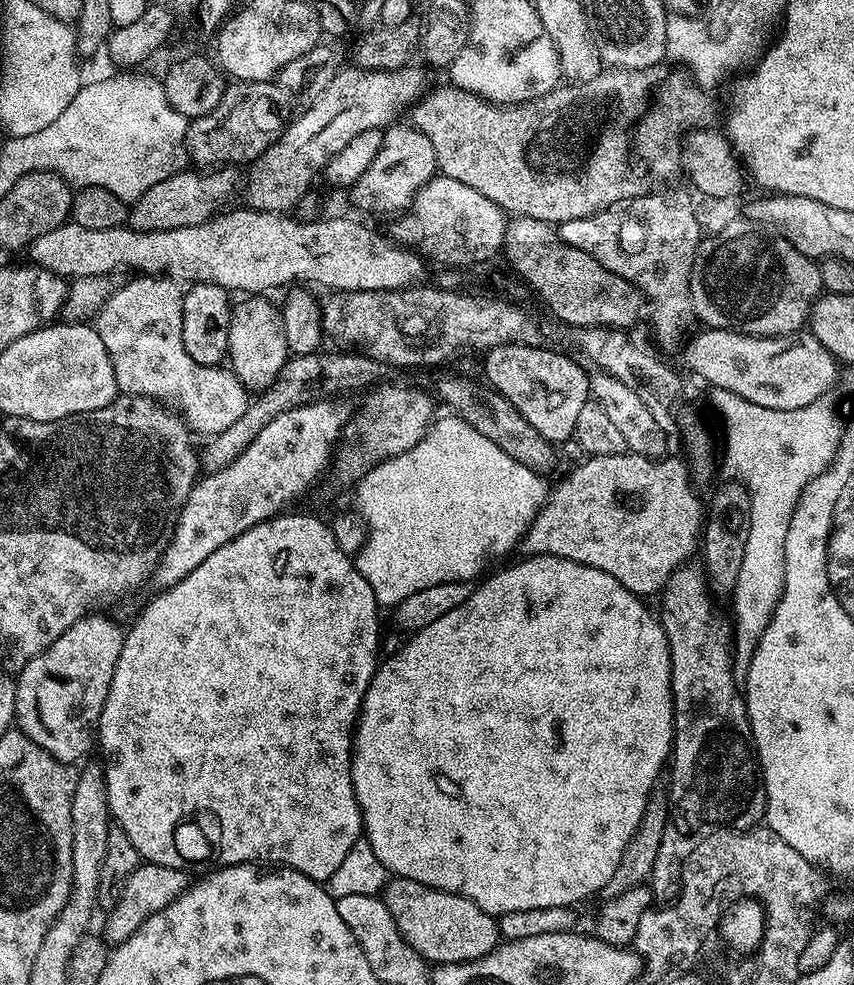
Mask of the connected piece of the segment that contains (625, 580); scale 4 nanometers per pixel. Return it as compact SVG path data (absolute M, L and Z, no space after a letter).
M632 451L619 452L618 454L610 454L609 456L588 456L585 464L580 464L565 480L557 482L556 486L549 491L548 498L541 505L540 512L532 520L532 524L528 527L524 535L521 536L520 550L526 556L556 556L573 560L579 564L585 564L591 568L602 570L606 574L610 574L610 578L614 578L622 586L626 586L626 590L630 590L635 596L641 598L649 598L661 591L664 584L672 577L673 572L685 563L684 560L692 552L692 543L698 540L698 520L696 524L696 515L701 515L702 504L696 501L692 494L693 483L690 481L690 472L686 467L685 461L670 460L671 458L652 459L634 453Z

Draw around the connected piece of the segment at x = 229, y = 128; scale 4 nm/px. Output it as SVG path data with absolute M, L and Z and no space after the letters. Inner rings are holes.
M317 46L306 55L290 62L281 72L276 73L274 79L229 83L218 104L205 116L199 116L189 123L186 141L187 159L192 159L196 163L193 165L200 170L211 170L221 166L241 166L240 164L248 166L259 160L261 154L272 145L273 138L279 137L289 122L298 119L312 105L312 99L316 94L326 90L326 86L336 75L337 65L341 63L340 56L324 47Z

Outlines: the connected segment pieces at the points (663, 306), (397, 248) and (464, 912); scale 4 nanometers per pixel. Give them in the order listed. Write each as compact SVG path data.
M671 188L637 196L623 206L610 208L607 212L595 212L586 218L574 218L558 228L560 239L593 256L603 268L632 284L647 303L648 300L652 303L652 332L664 344L678 339L680 331L688 324L688 316L690 320L693 315L690 274L696 248L702 239L700 224L696 221L696 208L692 205L693 193Z
M240 206L237 212L227 212L217 214L198 226L186 226L165 232L138 232L131 226L114 230L86 230L86 226L69 222L32 241L31 263L35 267L45 268L53 276L65 278L102 276L113 274L112 272L118 271L119 268L136 268L138 272L163 274L177 282L188 280L187 282L217 284L232 294L268 294L271 293L271 288L280 288L283 284L288 286L293 282L306 282L302 280L332 288L328 290L333 293L404 290L415 285L415 280L424 272L425 261L415 251L383 235L380 237L378 233L371 232L366 225L359 224L356 220L347 220L348 216L344 214L328 216L323 218L324 220L314 221L313 224L299 224L298 221L291 220L291 215L257 212L247 206Z
M404 876L388 880L382 899L402 938L432 966L461 964L482 958L495 950L502 936L497 917L482 911L477 904L470 902L470 898L443 892Z

